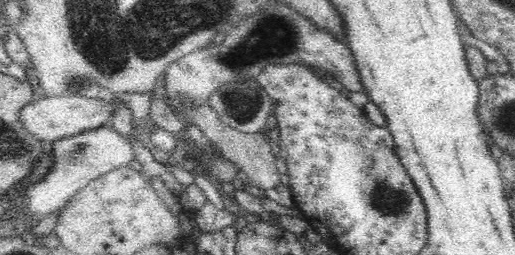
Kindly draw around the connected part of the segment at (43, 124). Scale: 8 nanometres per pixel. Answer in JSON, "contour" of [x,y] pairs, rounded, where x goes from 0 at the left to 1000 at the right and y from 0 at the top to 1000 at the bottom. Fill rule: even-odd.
{"contour":[[[101,376],[64,396],[39,439],[39,467],[50,498],[50,514],[74,549],[89,561],[93,549],[117,549],[136,533],[148,533],[155,518],[171,518],[183,502],[198,502],[217,486],[225,420],[202,392],[169,384],[159,376]]]}

